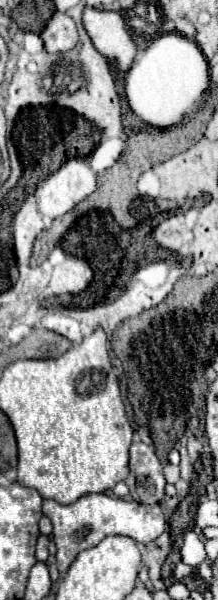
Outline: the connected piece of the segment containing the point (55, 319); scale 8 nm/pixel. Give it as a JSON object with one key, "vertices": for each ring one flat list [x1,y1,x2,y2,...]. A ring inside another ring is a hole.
{"vertices":[[47,314,41,320,41,326,47,330,53,330,65,338,69,338,73,344,79,344,83,334,81,334,81,326,77,320,69,318,69,316,61,316,61,314]]}

